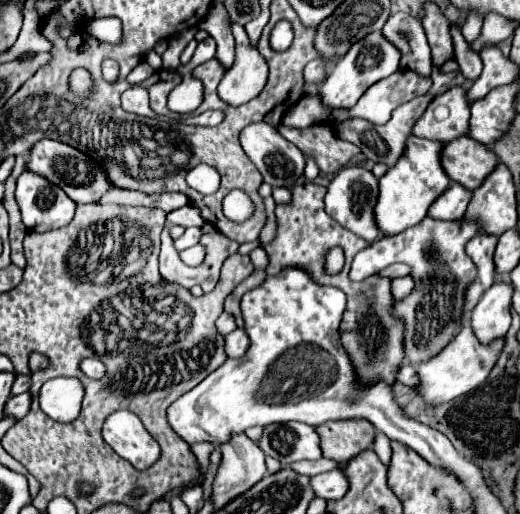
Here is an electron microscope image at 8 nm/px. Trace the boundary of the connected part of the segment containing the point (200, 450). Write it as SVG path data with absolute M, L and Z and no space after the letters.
M198 442L198 444L192 444L190 448L192 448L192 452L198 456L200 466L202 466L202 472L206 472L206 468L208 468L208 456L210 456L210 452L214 450L214 446L212 446L210 442Z

